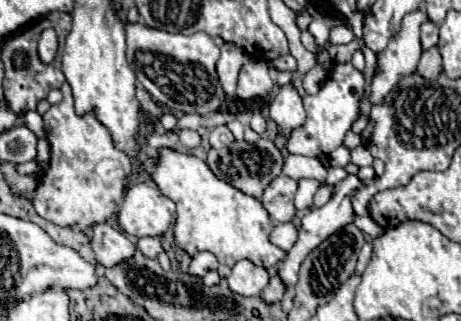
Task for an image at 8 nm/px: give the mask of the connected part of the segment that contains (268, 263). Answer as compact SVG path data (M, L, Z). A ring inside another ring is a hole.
M160 147L150 177L158 189L176 203L174 243L190 257L200 251L214 253L220 263L220 277L228 277L234 263L240 259L250 259L256 265L262 261L266 269L274 269L274 265L286 257L286 251L268 241L274 223L270 221L262 203L226 181L220 181L196 155Z

